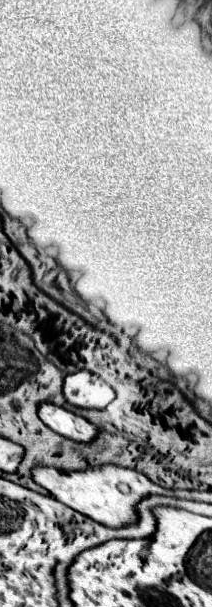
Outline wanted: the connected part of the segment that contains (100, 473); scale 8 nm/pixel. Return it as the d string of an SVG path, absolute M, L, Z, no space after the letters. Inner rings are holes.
M99 465L99 467L89 467L85 471L59 471L55 467L33 467L31 469L31 479L47 489L51 497L61 501L63 505L79 511L81 515L107 525L107 527L123 527L127 523L135 521L135 503L143 499L143 495L171 495L171 489L165 489L147 475L129 469L129 467L117 467L117 465Z

